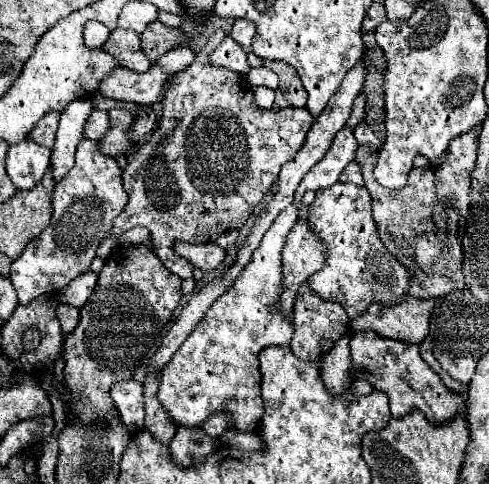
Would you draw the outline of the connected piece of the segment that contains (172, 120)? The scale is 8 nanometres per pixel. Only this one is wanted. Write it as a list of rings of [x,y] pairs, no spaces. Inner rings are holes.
[[[221,29],[215,31],[195,61],[185,71],[175,73],[163,95],[163,115],[157,127],[143,145],[135,145],[133,153],[129,153],[123,171],[129,203],[117,215],[110,235],[101,241],[99,258],[111,255],[123,231],[145,225],[153,237],[150,247],[163,259],[165,267],[182,280],[193,278],[193,265],[175,253],[173,241],[201,245],[217,241],[229,229],[241,229],[255,205],[277,185],[281,165],[291,161],[301,149],[313,125],[309,111],[297,107],[263,109],[255,105],[245,75],[207,61],[207,55],[215,51],[223,37]],[[217,101],[233,101],[229,105],[233,113],[217,109]]]

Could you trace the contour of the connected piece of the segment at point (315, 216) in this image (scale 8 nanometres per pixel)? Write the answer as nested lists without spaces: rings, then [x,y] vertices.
[[[335,183],[333,187],[327,189],[319,189],[315,201],[309,207],[309,223],[313,225],[313,229],[323,237],[325,245],[327,245],[327,261],[323,265],[321,271],[313,273],[307,281],[307,285],[313,289],[313,293],[317,293],[319,297],[323,297],[325,301],[335,301],[341,303],[347,317],[355,319],[359,317],[371,303],[379,303],[379,305],[393,305],[399,303],[401,297],[405,295],[405,289],[409,285],[409,271],[381,245],[381,239],[377,235],[373,217],[371,217],[371,197],[367,193],[365,187],[357,187],[355,183]]]

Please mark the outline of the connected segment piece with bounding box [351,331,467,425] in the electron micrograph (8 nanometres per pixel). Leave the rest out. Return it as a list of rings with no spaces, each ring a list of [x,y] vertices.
[[[361,331],[351,337],[351,373],[355,379],[367,379],[375,389],[387,393],[391,415],[405,417],[409,411],[419,409],[431,423],[449,423],[459,415],[467,415],[467,399],[445,387],[441,377],[421,359],[419,347],[407,341],[383,339],[373,331]]]

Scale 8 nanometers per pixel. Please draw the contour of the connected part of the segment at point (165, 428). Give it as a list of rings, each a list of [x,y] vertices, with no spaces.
[[[161,373],[153,377],[153,381],[145,381],[145,427],[163,443],[169,443],[177,431],[173,421],[169,421],[169,415],[165,409],[161,409],[161,401],[157,401],[157,383],[161,379]]]

